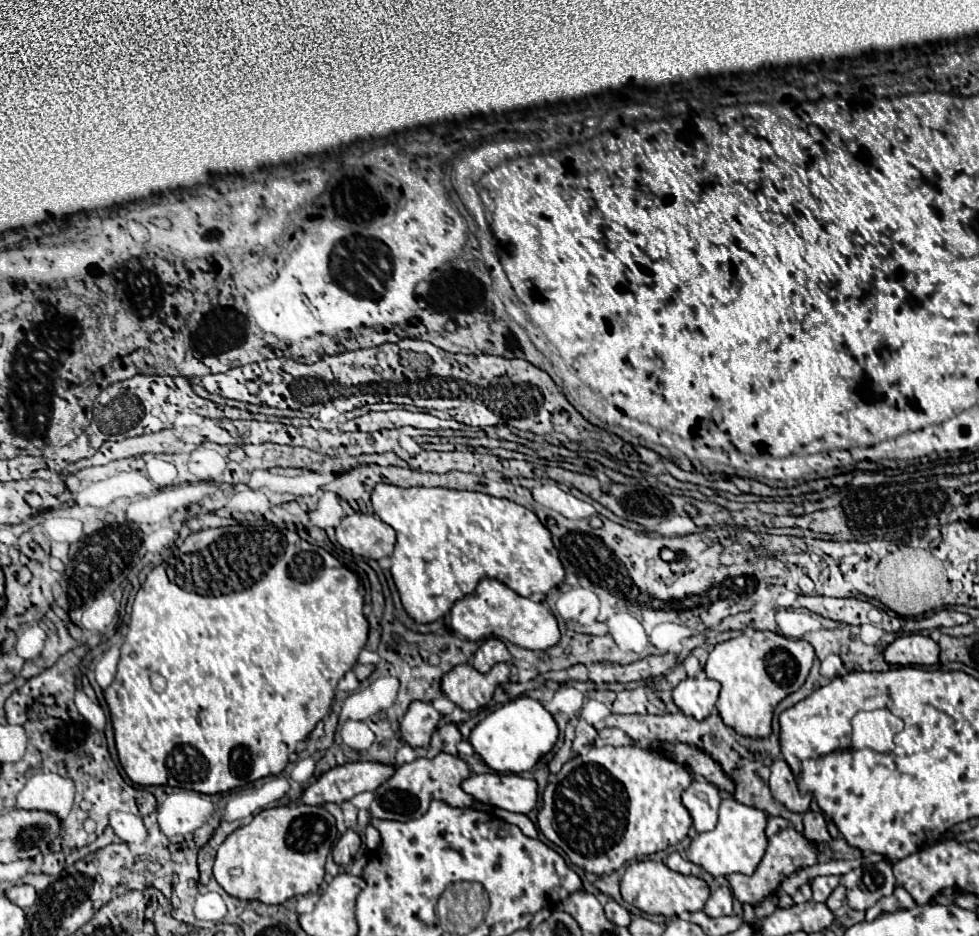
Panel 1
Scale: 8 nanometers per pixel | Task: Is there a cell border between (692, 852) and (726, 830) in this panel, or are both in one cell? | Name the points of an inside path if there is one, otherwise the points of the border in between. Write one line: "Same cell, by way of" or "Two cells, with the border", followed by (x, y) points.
Same cell, by way of (700, 844)

